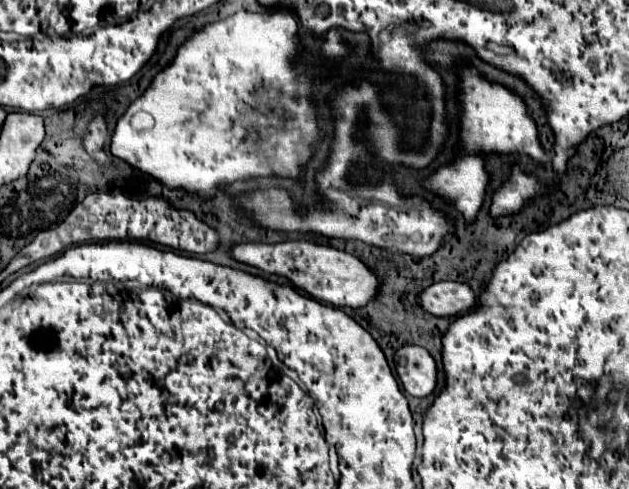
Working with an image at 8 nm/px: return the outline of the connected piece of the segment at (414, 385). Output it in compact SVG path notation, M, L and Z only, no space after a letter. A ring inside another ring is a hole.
M401 346L395 352L397 374L407 394L415 398L431 396L437 388L437 366L433 356L421 346Z

